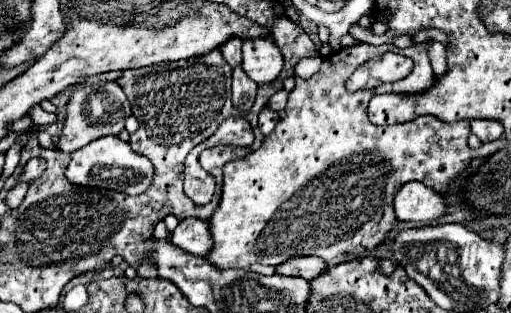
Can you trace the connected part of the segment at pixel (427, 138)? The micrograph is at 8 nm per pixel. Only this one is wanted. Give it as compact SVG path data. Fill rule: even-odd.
M354 45L344 47L328 55L322 63L322 69L310 79L296 77L296 87L288 97L288 113L278 121L276 129L264 137L260 149L248 153L242 159L232 159L224 165L224 185L218 209L208 219L210 235L214 241L212 251L206 259L218 269L242 267L248 269L254 263L262 265L280 265L286 259L300 255L316 255L324 261L342 255L358 255L366 249L374 249L386 241L386 233L398 221L392 209L392 195L402 183L420 181L434 191L444 191L446 185L466 167L472 159L468 147L470 123L464 119L460 123L444 123L432 115L416 117L408 123L398 125L372 125L368 121L368 101L374 93L420 93L434 83L434 73L430 59L422 47L398 49L394 45ZM386 51L400 53L414 61L414 69L406 79L396 83L384 83L374 91L360 89L348 91L348 77L364 61Z

